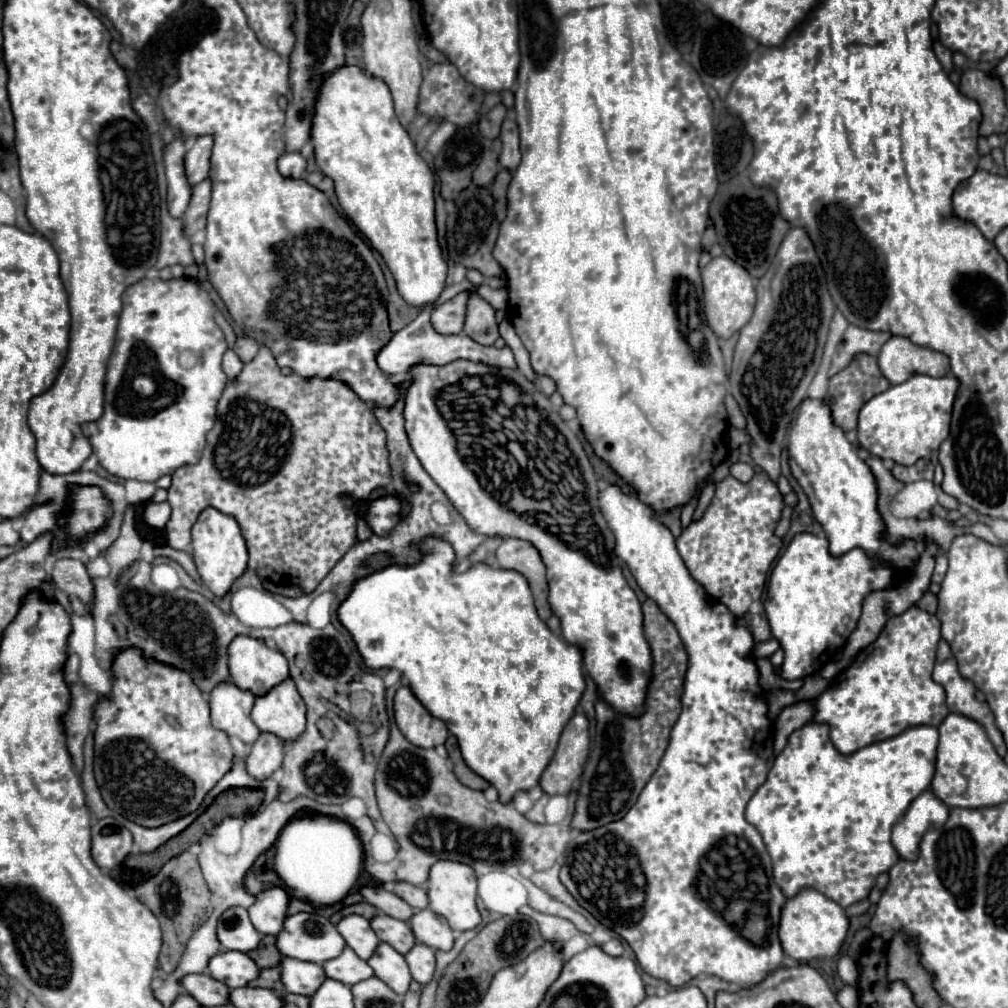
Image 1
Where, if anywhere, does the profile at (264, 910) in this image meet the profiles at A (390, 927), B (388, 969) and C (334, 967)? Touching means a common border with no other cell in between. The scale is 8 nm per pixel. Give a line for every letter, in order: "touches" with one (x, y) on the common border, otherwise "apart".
A: apart
B: apart
C: apart

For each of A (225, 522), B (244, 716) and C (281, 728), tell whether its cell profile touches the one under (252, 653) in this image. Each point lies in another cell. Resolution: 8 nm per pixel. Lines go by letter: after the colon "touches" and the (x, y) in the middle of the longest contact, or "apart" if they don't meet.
A: apart
B: touches (240, 687)
C: touches (273, 686)

